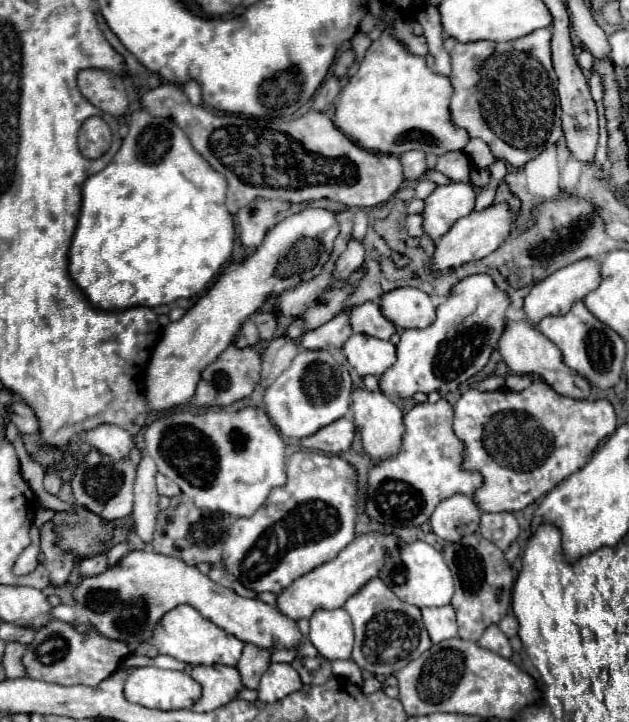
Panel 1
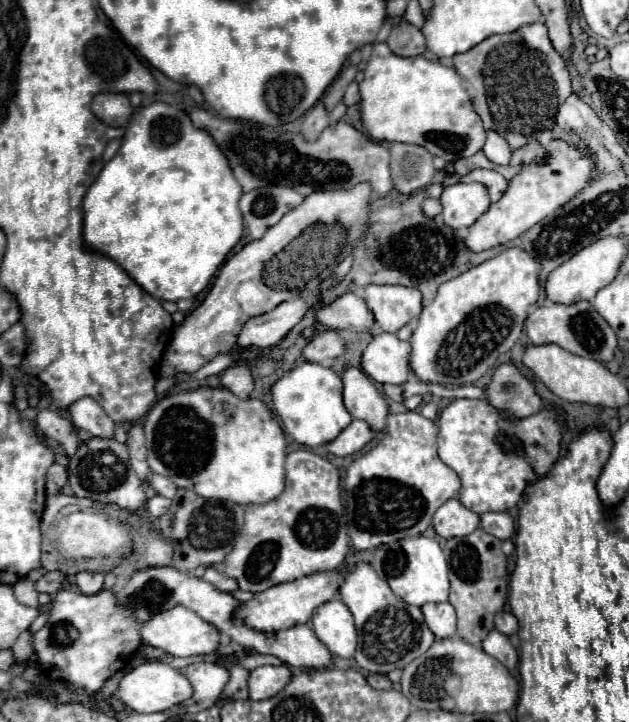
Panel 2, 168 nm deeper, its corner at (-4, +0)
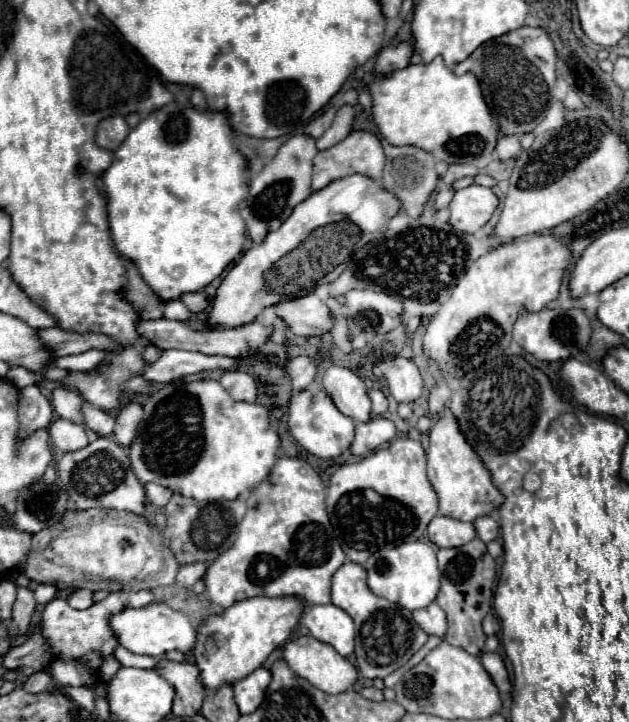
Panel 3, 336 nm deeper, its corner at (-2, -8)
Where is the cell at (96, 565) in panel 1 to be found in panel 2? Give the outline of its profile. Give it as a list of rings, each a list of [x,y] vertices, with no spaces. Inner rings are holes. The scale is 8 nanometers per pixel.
[[[80,572],[76,574],[74,582],[78,584],[82,594],[96,594],[102,590],[104,584],[104,574],[90,574],[90,572]]]

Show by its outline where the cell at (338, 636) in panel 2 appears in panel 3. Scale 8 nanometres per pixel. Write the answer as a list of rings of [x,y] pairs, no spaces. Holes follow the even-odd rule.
[[[334,604],[310,606],[302,616],[302,624],[316,640],[334,646],[340,656],[348,658],[354,652],[354,622],[342,608]]]

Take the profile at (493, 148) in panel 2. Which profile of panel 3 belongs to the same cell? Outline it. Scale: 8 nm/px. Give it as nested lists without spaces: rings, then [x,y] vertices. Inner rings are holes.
[[[502,136],[496,144],[496,158],[500,162],[506,162],[510,158],[516,158],[520,154],[520,138],[518,136]]]

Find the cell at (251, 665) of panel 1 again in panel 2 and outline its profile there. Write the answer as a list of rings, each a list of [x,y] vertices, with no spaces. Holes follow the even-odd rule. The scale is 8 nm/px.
[[[240,666],[230,668],[230,678],[228,678],[228,684],[224,686],[224,692],[222,692],[220,700],[222,700],[222,698],[246,700],[246,698],[248,698],[246,680],[248,680],[248,670],[244,670],[244,668],[240,668]]]

